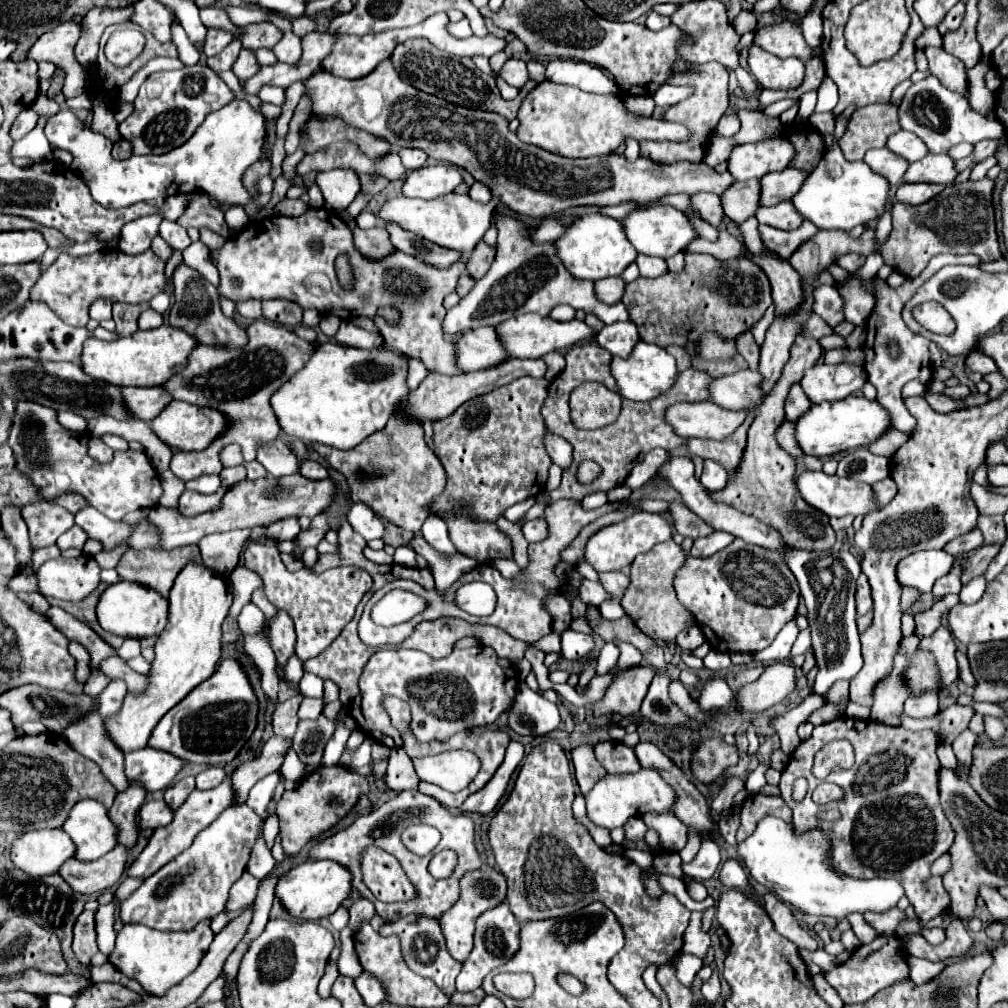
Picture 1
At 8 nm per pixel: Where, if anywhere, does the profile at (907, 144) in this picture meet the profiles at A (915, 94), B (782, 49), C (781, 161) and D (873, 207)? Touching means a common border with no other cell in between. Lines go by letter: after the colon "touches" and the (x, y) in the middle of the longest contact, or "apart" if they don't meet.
A: touches (918, 137)
B: apart
C: apart
D: apart

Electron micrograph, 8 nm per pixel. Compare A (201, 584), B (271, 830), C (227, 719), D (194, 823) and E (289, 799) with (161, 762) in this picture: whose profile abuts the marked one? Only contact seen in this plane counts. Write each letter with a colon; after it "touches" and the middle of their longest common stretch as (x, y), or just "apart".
A: touches (136, 750)
B: apart
C: touches (166, 752)
D: apart
E: apart

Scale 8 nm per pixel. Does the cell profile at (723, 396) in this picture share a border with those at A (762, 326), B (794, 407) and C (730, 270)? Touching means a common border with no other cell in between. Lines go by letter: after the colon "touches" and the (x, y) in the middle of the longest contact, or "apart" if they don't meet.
A: apart
B: apart
C: touches (731, 373)

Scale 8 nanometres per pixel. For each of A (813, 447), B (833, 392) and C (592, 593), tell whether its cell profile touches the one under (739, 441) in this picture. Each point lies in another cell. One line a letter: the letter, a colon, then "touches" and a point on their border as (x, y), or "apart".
A: apart
B: apart
C: apart

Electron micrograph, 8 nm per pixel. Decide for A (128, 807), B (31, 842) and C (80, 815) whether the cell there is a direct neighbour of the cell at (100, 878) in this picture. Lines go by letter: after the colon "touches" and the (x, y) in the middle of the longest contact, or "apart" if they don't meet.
A: touches (122, 846)
B: touches (62, 864)
C: touches (94, 858)

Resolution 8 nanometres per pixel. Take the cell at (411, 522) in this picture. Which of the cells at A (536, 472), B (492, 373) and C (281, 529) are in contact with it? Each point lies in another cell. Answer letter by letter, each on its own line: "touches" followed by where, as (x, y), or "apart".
A: touches (444, 482)
B: touches (415, 417)
C: apart

